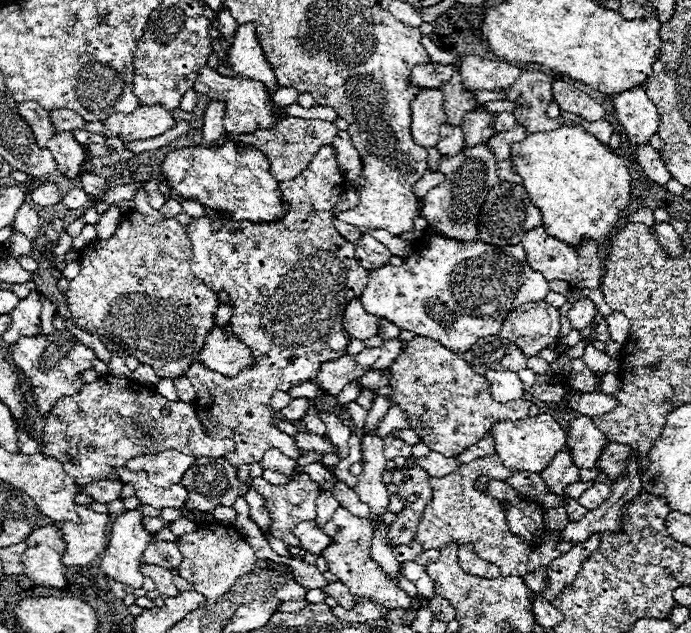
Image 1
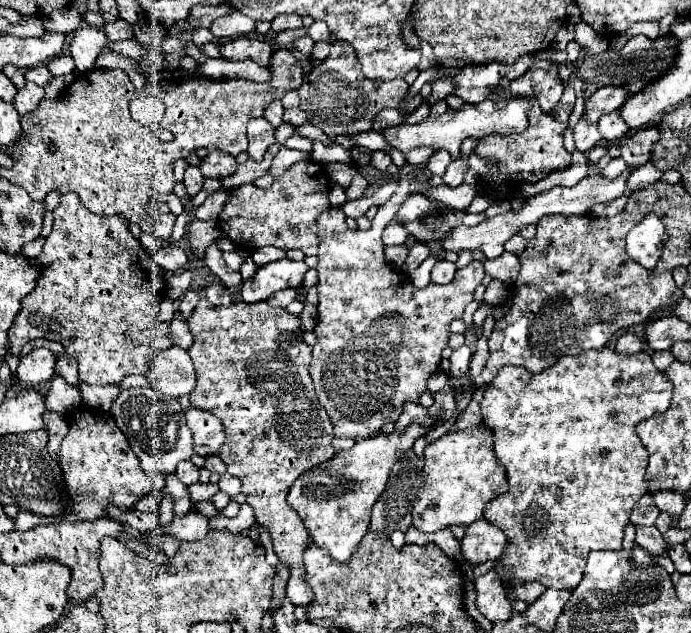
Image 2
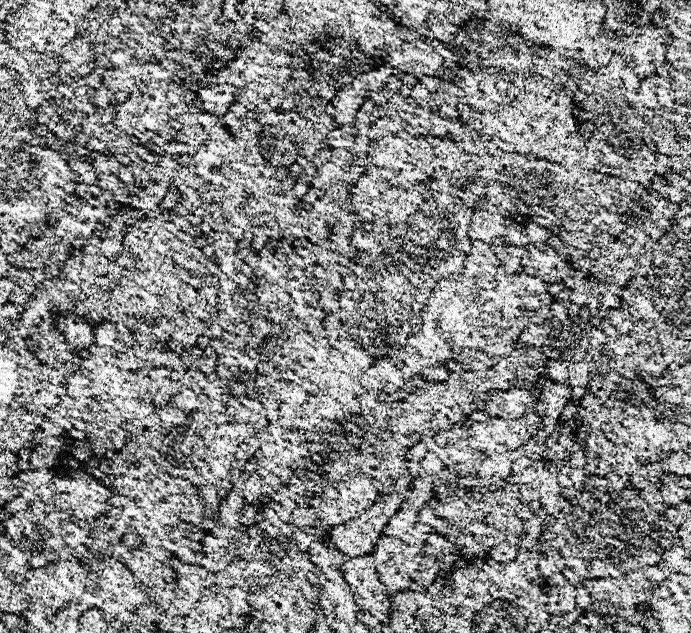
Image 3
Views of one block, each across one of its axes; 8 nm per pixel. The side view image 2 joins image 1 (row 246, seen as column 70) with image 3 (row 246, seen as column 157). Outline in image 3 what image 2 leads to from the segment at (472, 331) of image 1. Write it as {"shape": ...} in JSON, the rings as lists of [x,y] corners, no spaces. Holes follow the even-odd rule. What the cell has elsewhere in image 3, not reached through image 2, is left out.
{"shape":[[[474,242],[472,252],[468,254],[468,260],[464,264],[464,272],[452,276],[450,280],[454,286],[436,286],[436,292],[428,296],[426,308],[422,312],[424,326],[420,334],[410,336],[410,340],[404,346],[404,364],[410,368],[410,372],[418,374],[420,368],[444,362],[448,358],[454,358],[462,368],[470,368],[476,372],[482,372],[490,368],[494,362],[498,362],[502,356],[506,356],[510,350],[516,348],[516,338],[528,324],[538,326],[550,326],[552,322],[552,294],[548,292],[548,284],[540,280],[538,276],[526,274],[526,272],[514,272],[508,274],[496,260],[492,248],[486,242]]]}

